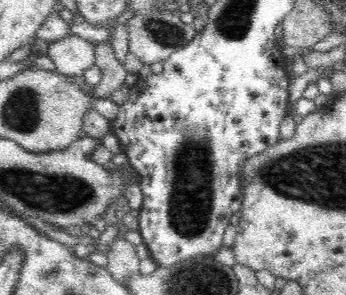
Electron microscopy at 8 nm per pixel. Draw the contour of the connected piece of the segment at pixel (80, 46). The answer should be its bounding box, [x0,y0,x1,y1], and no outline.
[46,34,96,76]

